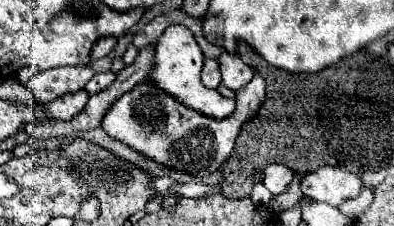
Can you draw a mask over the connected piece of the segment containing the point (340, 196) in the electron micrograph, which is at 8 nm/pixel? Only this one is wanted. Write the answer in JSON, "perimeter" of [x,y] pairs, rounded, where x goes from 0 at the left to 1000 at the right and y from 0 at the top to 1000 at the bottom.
{"perimeter":[[[817,739],[792,757],[772,792],[761,836],[772,863],[802,889],[822,889],[843,916],[858,916],[883,881],[904,881],[924,836],[924,801],[904,765],[858,739]]]}

